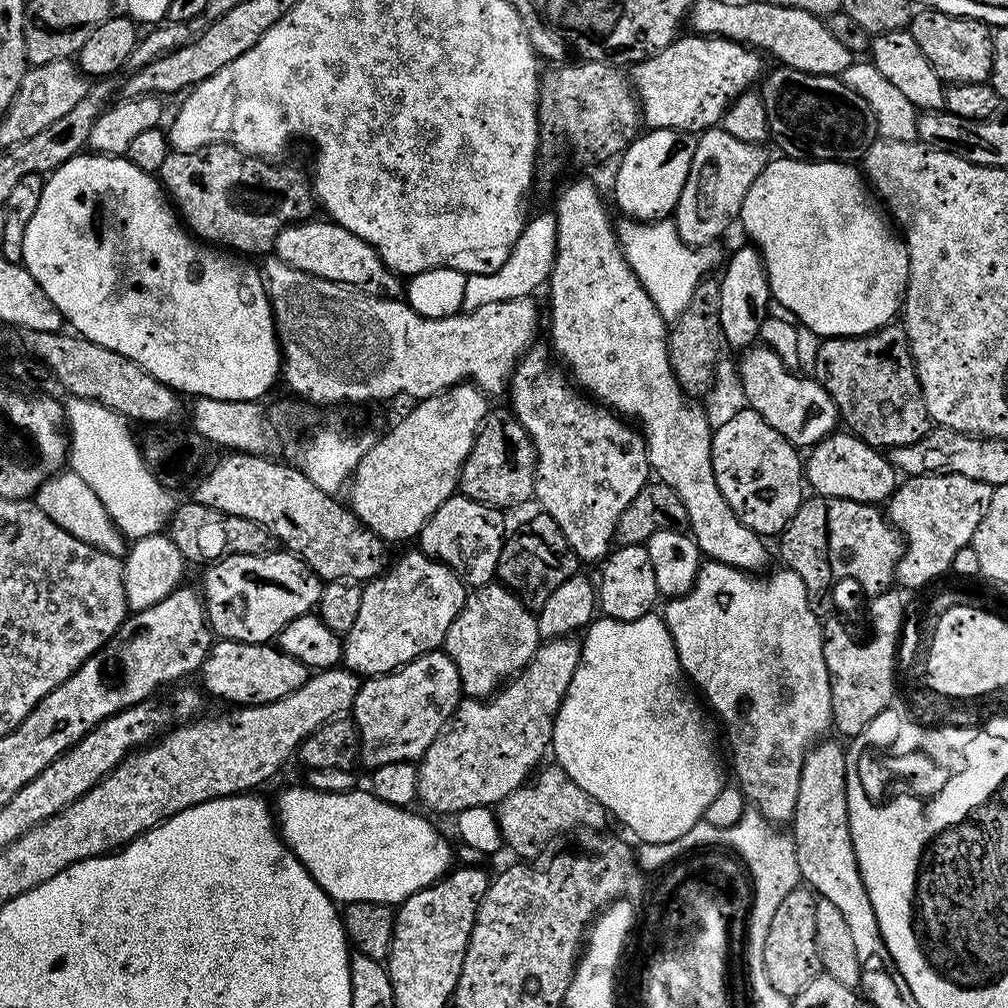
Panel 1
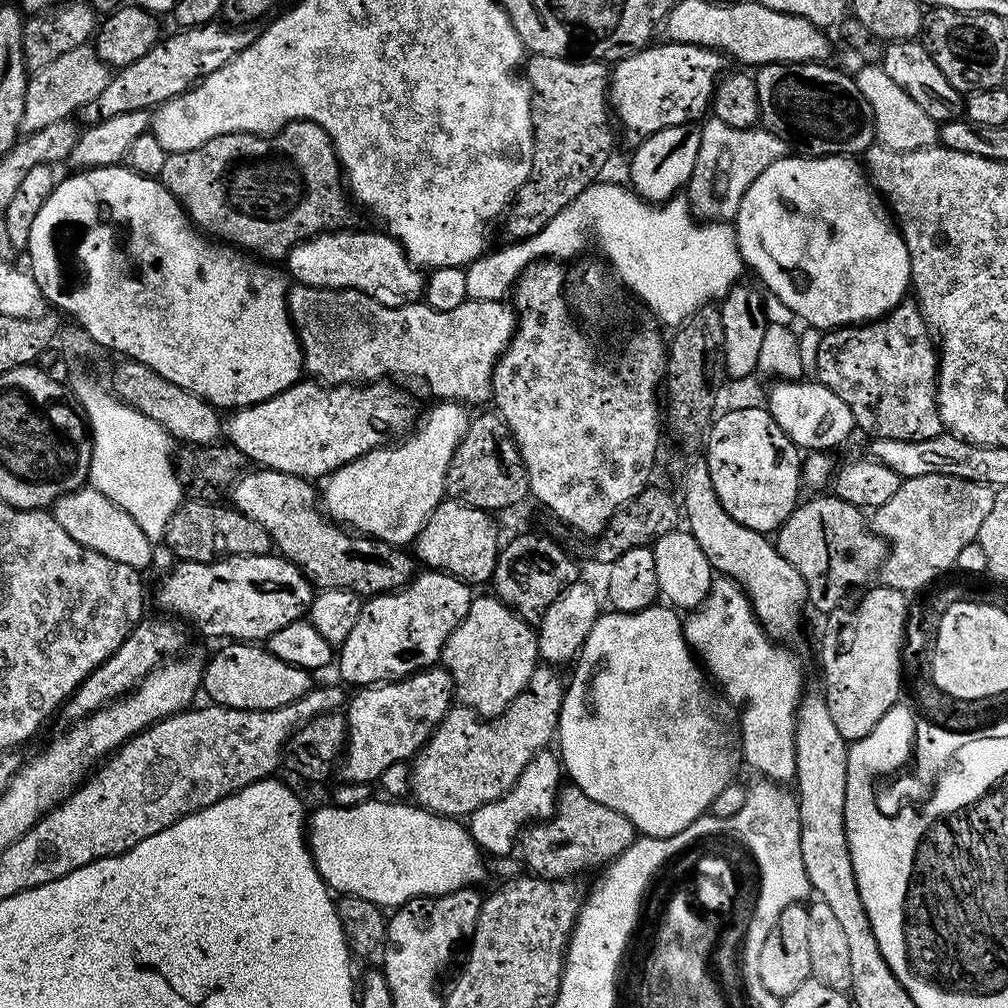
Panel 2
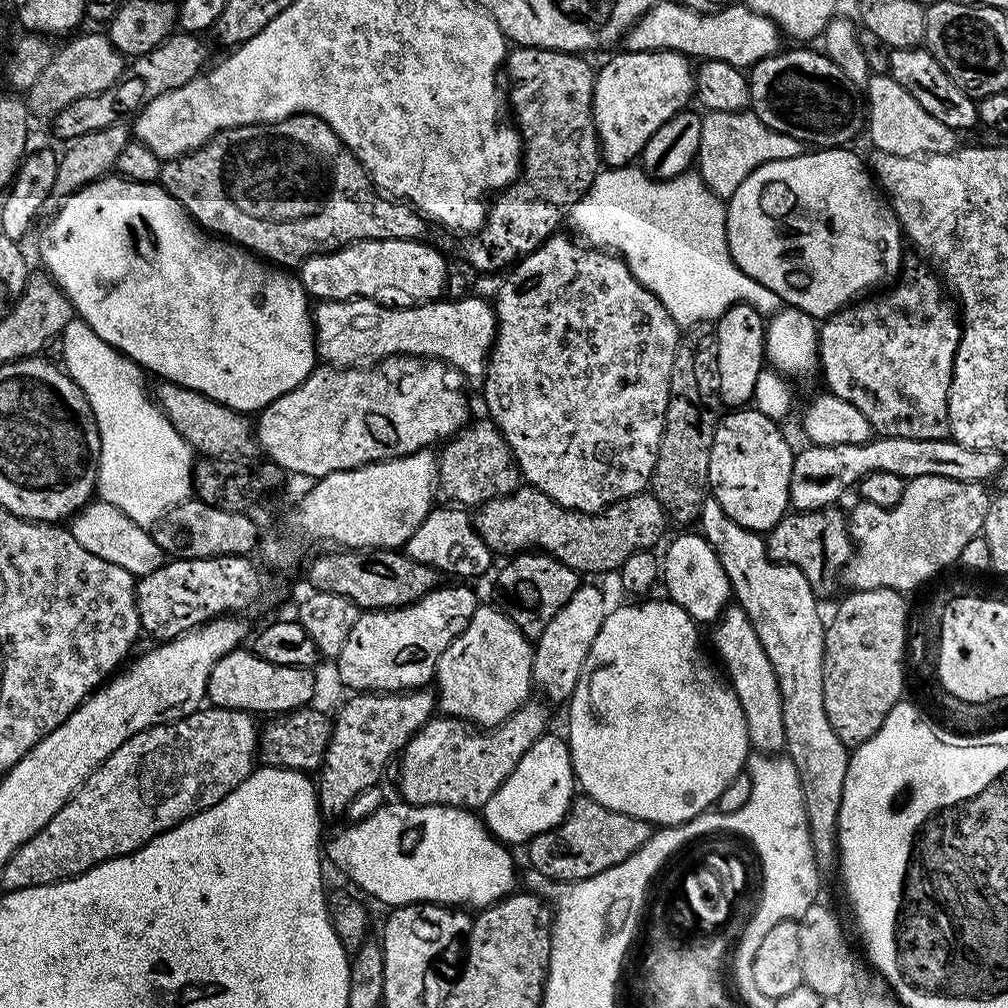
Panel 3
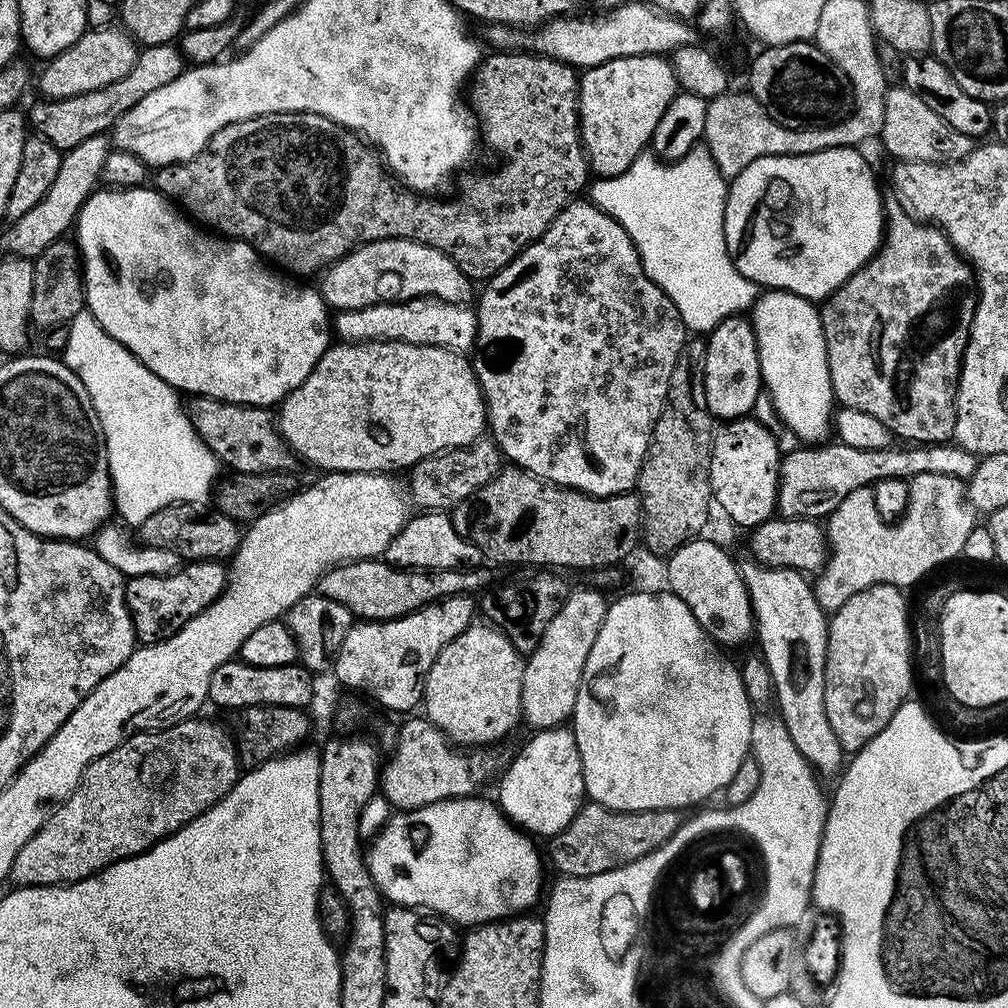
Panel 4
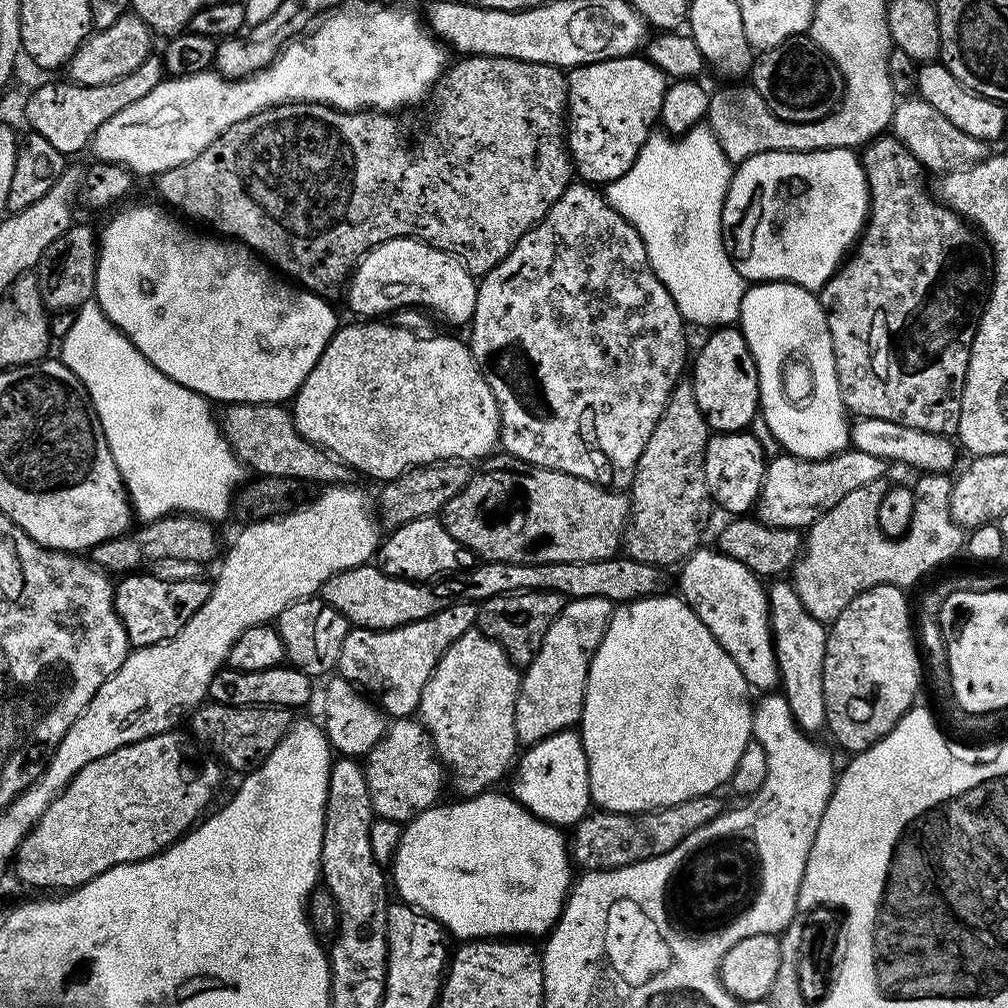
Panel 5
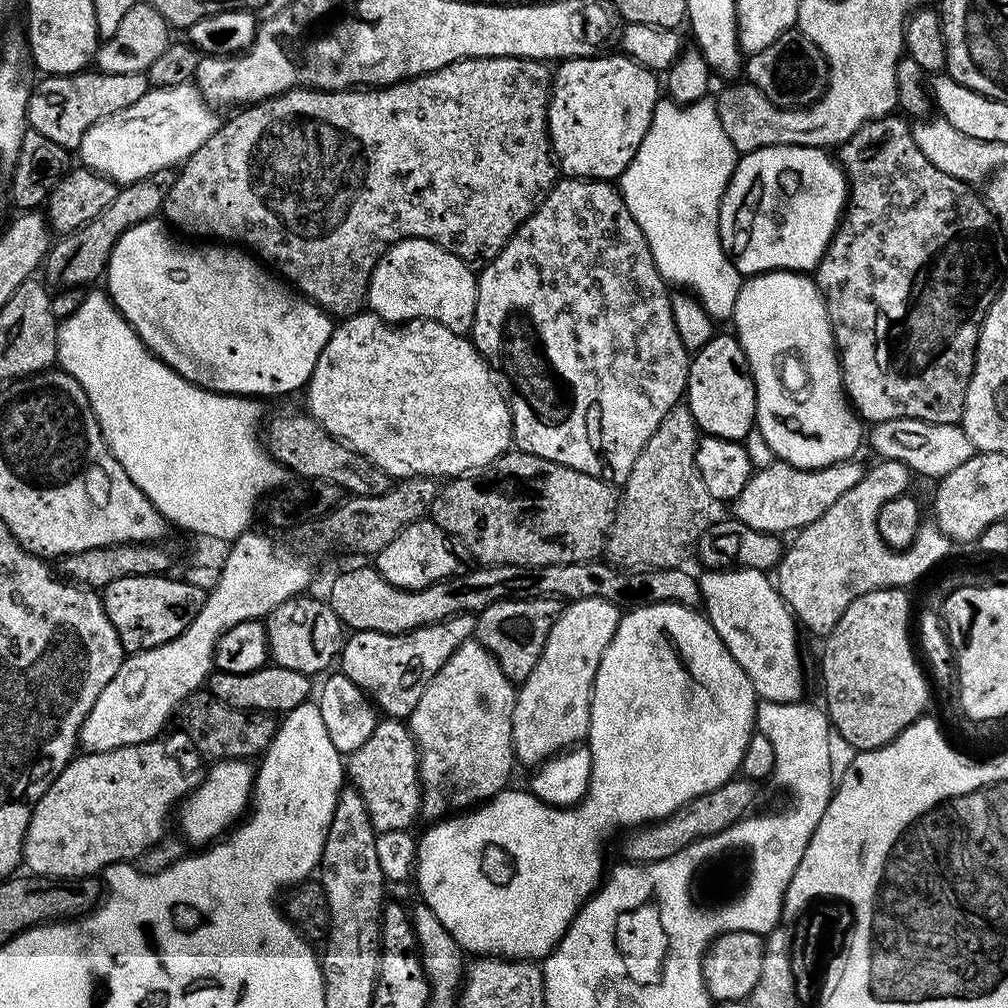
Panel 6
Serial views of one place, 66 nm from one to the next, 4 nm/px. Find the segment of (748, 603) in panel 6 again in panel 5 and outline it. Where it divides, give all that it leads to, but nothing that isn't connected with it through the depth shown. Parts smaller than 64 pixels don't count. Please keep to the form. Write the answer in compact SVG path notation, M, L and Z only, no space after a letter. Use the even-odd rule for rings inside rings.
M700 546L679 565L679 595L698 618L718 638L722 650L738 662L738 670L753 689L772 690L780 684L780 667L772 638L772 618L768 615L768 593L761 577L745 564L724 556L719 550Z

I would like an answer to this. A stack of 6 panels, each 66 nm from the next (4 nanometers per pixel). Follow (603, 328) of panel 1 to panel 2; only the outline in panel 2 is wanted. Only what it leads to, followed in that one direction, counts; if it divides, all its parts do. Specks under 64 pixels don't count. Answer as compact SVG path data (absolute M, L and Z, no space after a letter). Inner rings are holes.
M696 458L685 466L684 473L680 476L680 488L684 491L682 512L686 517L687 531L692 533L694 542L702 546L702 554L706 554L713 573L734 581L748 595L752 613L756 615L771 640L784 646L795 645L795 640L800 636L800 615L803 614L804 608L806 609L808 599L808 587L802 574L798 574L798 570L794 570L794 566L790 566L790 562L786 562L786 558L778 554L775 543L765 533L750 530L750 526L742 526L742 522L734 522L734 518L730 518L730 514L722 510L722 502L718 502L718 494L714 494L714 482L710 482L708 463L704 459Z

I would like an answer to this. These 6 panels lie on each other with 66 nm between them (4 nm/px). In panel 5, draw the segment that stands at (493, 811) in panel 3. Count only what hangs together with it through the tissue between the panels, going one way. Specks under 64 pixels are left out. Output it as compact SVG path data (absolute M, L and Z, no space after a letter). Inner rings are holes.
M564 729L529 745L519 757L515 772L511 795L540 820L560 828L570 828L588 814L592 804L589 760L586 758L584 743L575 729Z

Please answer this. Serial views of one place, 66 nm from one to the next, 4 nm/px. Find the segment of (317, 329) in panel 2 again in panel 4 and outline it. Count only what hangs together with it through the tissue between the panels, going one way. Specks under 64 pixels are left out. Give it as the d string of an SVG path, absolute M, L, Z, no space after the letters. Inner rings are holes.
M415 299L407 303L382 303L362 309L337 311L334 332L341 341L405 340L467 353L476 343L476 313L464 304L447 304L438 299Z

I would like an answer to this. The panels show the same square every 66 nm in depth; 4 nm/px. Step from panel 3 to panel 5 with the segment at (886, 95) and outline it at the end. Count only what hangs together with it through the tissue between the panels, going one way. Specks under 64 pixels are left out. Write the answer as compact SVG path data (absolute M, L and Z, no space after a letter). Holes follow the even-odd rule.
M904 98L897 103L892 115L890 132L907 146L910 154L914 154L914 158L918 158L918 162L923 164L925 169L932 171L933 168L936 174L969 168L970 165L983 160L990 152L989 145L985 141L970 138L970 134L958 130L958 126L952 125L943 114L938 114L934 106L919 98Z

